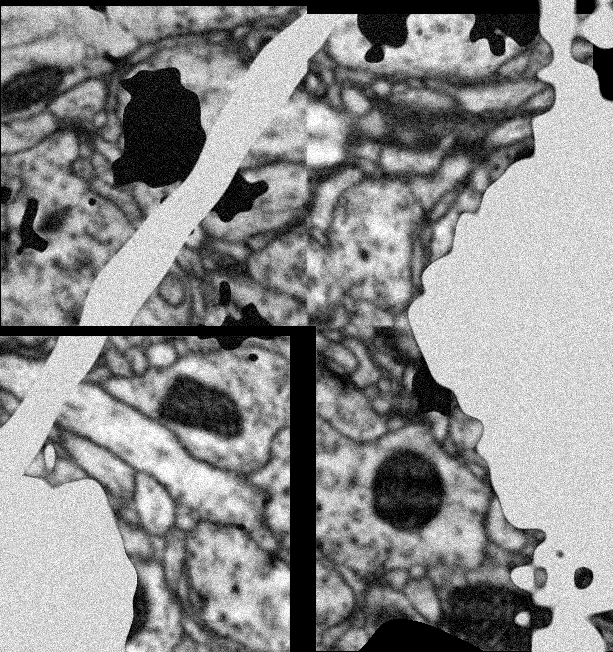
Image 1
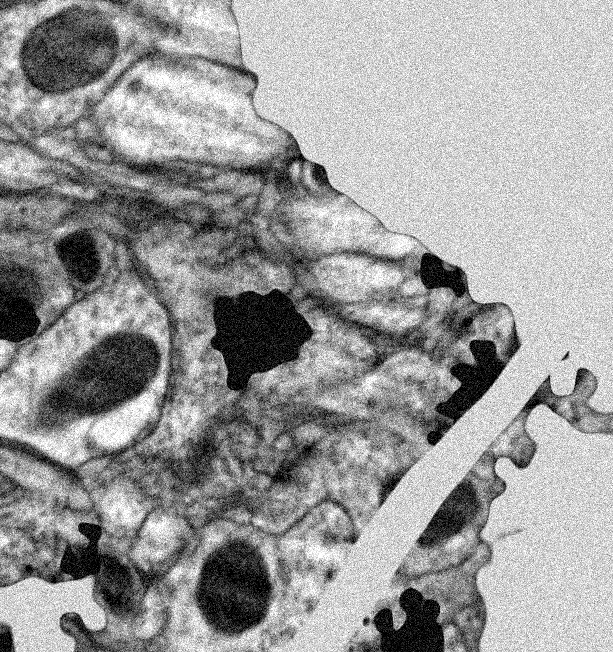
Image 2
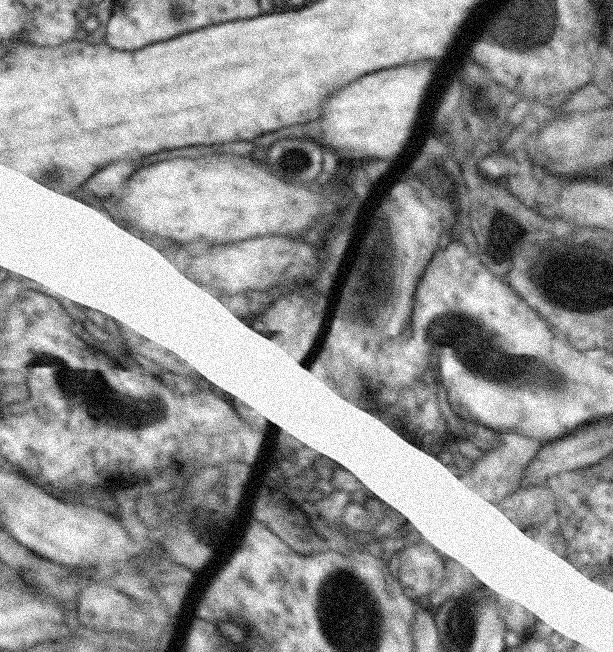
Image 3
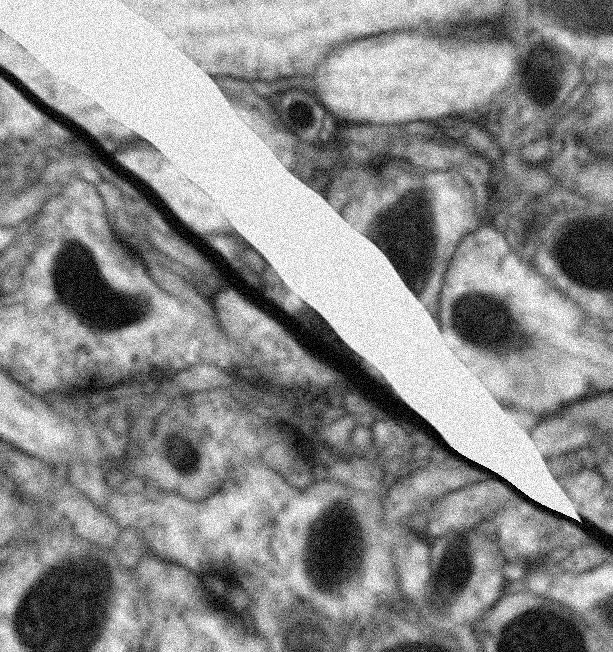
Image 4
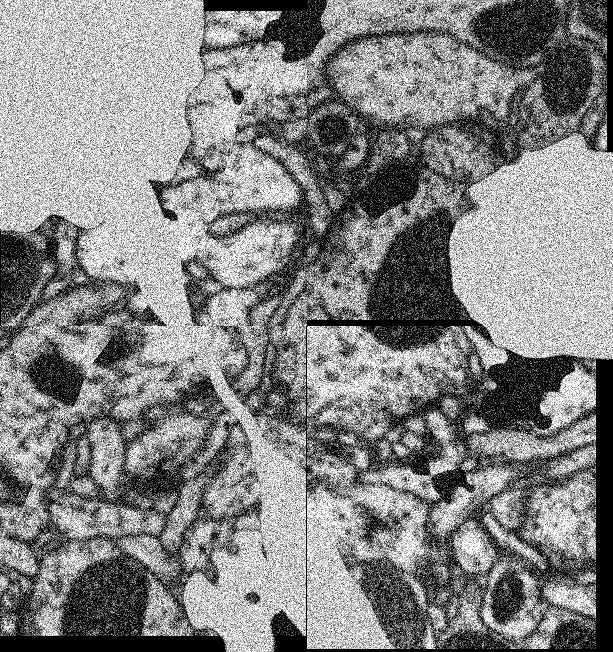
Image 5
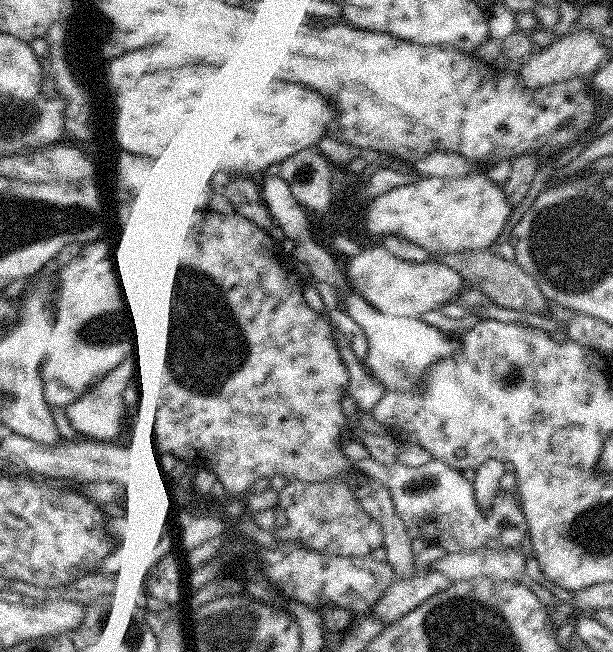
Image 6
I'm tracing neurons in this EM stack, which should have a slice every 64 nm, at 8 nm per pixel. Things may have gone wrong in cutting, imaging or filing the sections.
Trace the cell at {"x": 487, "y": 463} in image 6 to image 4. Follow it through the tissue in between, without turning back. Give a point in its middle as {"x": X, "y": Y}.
{"x": 85, "y": 475}

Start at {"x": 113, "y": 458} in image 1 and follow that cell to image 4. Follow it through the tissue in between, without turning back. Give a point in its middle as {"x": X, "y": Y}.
{"x": 76, "y": 515}

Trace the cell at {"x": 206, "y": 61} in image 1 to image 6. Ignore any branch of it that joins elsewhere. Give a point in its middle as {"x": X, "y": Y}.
{"x": 465, "y": 215}

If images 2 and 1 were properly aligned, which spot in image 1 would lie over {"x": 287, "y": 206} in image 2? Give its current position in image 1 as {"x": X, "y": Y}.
{"x": 317, "y": 120}

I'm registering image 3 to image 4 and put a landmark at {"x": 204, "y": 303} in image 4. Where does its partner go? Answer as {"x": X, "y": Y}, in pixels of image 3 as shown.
{"x": 222, "y": 402}

